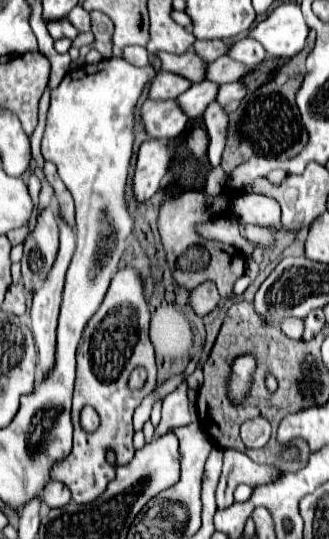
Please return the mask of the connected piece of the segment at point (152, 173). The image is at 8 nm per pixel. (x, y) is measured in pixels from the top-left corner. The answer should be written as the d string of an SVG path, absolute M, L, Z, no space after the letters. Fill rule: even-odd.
M145 140L139 146L133 174L133 196L137 202L149 200L161 188L169 160L169 146L165 142Z

